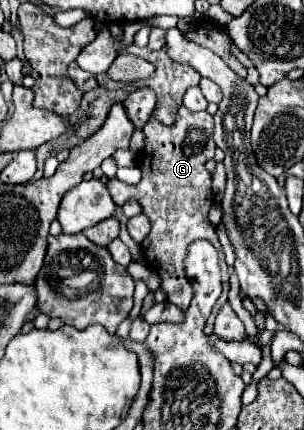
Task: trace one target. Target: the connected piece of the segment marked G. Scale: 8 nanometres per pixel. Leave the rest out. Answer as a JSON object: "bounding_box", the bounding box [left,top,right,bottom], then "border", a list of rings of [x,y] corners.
{"bounding_box":[107,107,230,333],"border":[[[179,107],[177,121],[173,127],[163,127],[159,121],[153,117],[147,121],[143,127],[145,135],[145,147],[143,147],[143,157],[151,165],[153,171],[159,171],[159,177],[149,177],[143,175],[143,179],[137,185],[123,185],[117,179],[107,181],[107,189],[115,201],[115,205],[125,205],[127,201],[137,201],[143,209],[143,213],[151,221],[151,231],[143,239],[141,249],[143,249],[143,259],[145,263],[161,277],[161,289],[167,295],[167,301],[179,307],[181,311],[187,309],[191,303],[193,291],[191,283],[187,281],[183,273],[183,257],[187,253],[187,245],[195,239],[207,239],[215,245],[219,251],[222,293],[213,307],[213,313],[209,315],[209,321],[205,323],[205,333],[213,333],[213,321],[217,311],[223,307],[223,303],[228,302],[230,290],[228,265],[219,241],[215,227],[209,223],[207,213],[213,205],[213,191],[211,191],[211,175],[205,169],[205,163],[215,157],[215,141],[213,141],[213,117],[207,111],[191,113],[187,107]]]}

